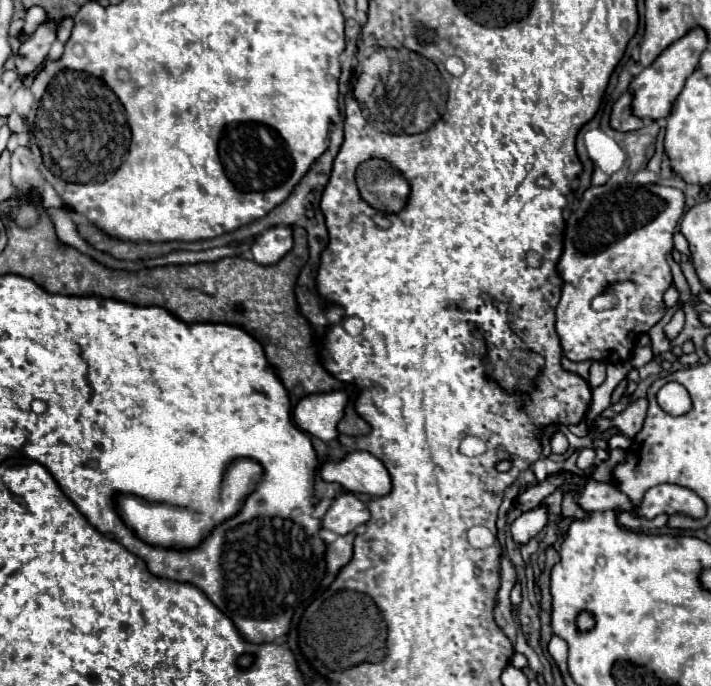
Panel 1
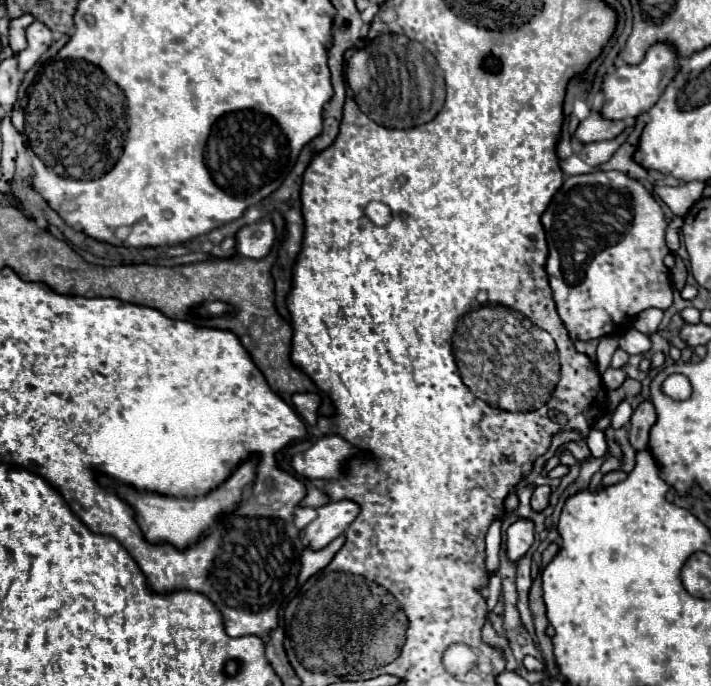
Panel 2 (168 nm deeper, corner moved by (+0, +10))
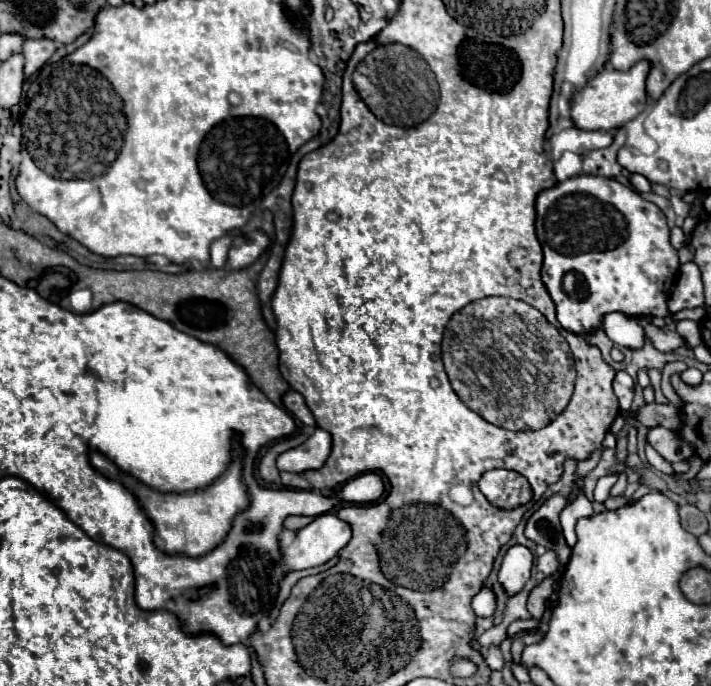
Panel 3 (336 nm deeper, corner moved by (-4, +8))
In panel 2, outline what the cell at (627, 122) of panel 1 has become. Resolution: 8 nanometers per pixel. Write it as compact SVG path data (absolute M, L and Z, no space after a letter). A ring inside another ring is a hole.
M593 110L585 120L579 122L577 130L573 132L573 138L577 138L581 144L611 140L619 136L625 130L623 120L605 120L599 116L597 110Z

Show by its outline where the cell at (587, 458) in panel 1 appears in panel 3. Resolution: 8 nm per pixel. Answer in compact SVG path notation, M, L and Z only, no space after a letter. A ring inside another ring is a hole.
M485 580L481 590L473 598L473 610L479 618L485 618L485 616L491 616L495 612L495 606L497 606L497 596L493 592L493 586Z

